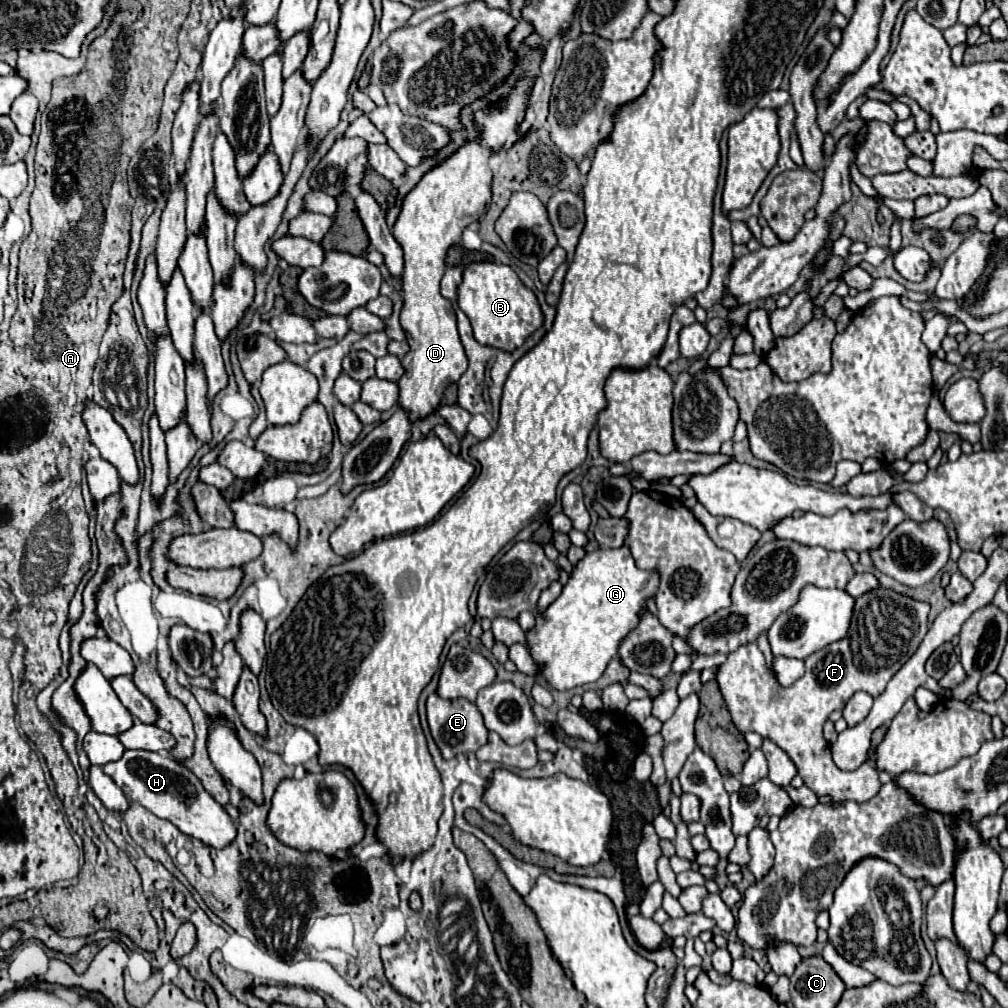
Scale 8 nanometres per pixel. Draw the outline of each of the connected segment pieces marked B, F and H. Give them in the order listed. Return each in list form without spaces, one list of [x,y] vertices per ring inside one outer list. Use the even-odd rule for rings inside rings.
[[[493,262],[469,264],[463,272],[463,282],[459,284],[457,294],[459,294],[459,308],[471,320],[475,340],[479,344],[513,352],[537,328],[543,326],[543,312],[535,294],[505,264],[493,264]]]
[[[879,588],[877,592],[867,592],[855,600],[851,636],[807,656],[805,676],[787,688],[779,686],[770,675],[757,644],[743,644],[727,654],[727,662],[721,664],[717,672],[719,688],[733,724],[739,732],[753,731],[787,752],[799,768],[805,786],[817,796],[829,796],[835,802],[869,802],[881,790],[878,770],[867,762],[852,772],[839,770],[831,760],[829,744],[823,738],[823,724],[829,714],[843,708],[855,692],[863,690],[875,698],[885,690],[893,674],[905,664],[905,660],[909,660],[909,656],[913,656],[917,644],[921,644],[927,632],[927,614],[929,604],[901,596],[893,590]],[[853,652],[857,654],[857,666]],[[781,722],[797,734],[781,734]]]
[[[125,750],[125,756],[121,760],[105,764],[103,770],[113,778],[113,782],[123,790],[129,800],[145,806],[157,818],[175,824],[185,836],[195,838],[215,850],[221,850],[235,840],[237,826],[233,818],[203,788],[199,778],[183,764],[171,760],[171,756],[145,750]]]

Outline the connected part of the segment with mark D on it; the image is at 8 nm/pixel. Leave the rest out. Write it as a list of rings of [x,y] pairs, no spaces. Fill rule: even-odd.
[[[519,82],[517,90],[493,110],[477,112],[475,120],[483,128],[481,142],[471,142],[459,148],[447,162],[427,172],[421,182],[405,196],[401,214],[393,226],[393,236],[405,252],[403,270],[403,310],[401,326],[407,334],[409,352],[401,358],[405,374],[399,384],[399,406],[407,412],[409,420],[421,420],[433,414],[447,386],[461,378],[467,368],[467,356],[457,332],[457,318],[451,302],[441,294],[439,282],[445,272],[445,256],[449,246],[461,242],[463,230],[479,220],[491,200],[491,170],[489,158],[503,148],[507,138],[517,134],[517,116],[525,110],[525,94],[529,84]]]

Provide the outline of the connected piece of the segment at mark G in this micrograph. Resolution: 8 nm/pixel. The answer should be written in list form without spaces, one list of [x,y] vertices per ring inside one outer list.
[[[629,546],[621,548],[599,548],[587,554],[573,570],[567,586],[561,596],[547,608],[547,612],[535,612],[535,628],[527,632],[529,650],[533,658],[543,664],[541,676],[557,690],[571,690],[587,682],[595,682],[605,672],[607,664],[617,656],[617,648],[623,638],[635,630],[639,624],[639,616],[647,610],[647,600],[655,596],[659,588],[659,572],[657,570],[639,570],[629,552]]]

